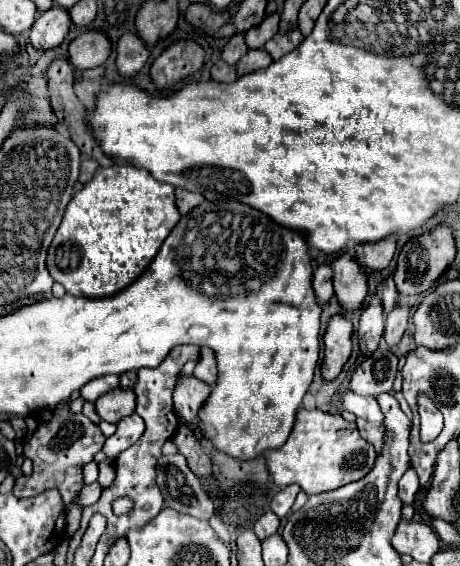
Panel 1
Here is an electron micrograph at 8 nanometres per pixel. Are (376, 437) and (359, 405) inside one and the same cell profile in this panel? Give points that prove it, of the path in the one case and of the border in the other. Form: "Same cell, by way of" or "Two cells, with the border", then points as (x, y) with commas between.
Two cells, with the border (356, 418), (364, 418), (366, 421), (384, 425)

